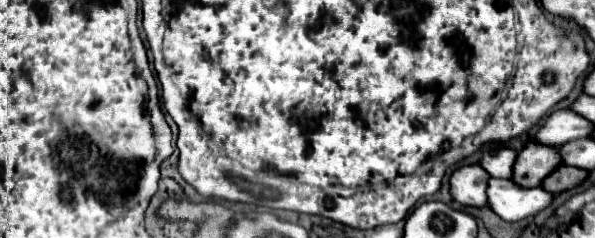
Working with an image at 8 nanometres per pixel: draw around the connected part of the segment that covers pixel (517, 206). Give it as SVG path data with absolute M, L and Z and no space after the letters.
M490 178L488 182L488 206L506 222L518 222L536 216L548 208L554 194L542 186L524 188L512 178Z

